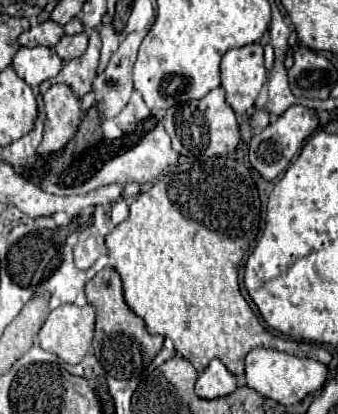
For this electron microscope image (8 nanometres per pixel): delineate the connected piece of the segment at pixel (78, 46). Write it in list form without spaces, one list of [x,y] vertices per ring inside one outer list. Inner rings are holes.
[[[82,32],[82,34],[74,34],[74,36],[64,36],[54,46],[54,50],[56,50],[58,58],[68,62],[68,60],[82,56],[86,52],[86,46],[88,46],[88,36],[86,36],[86,32]]]

